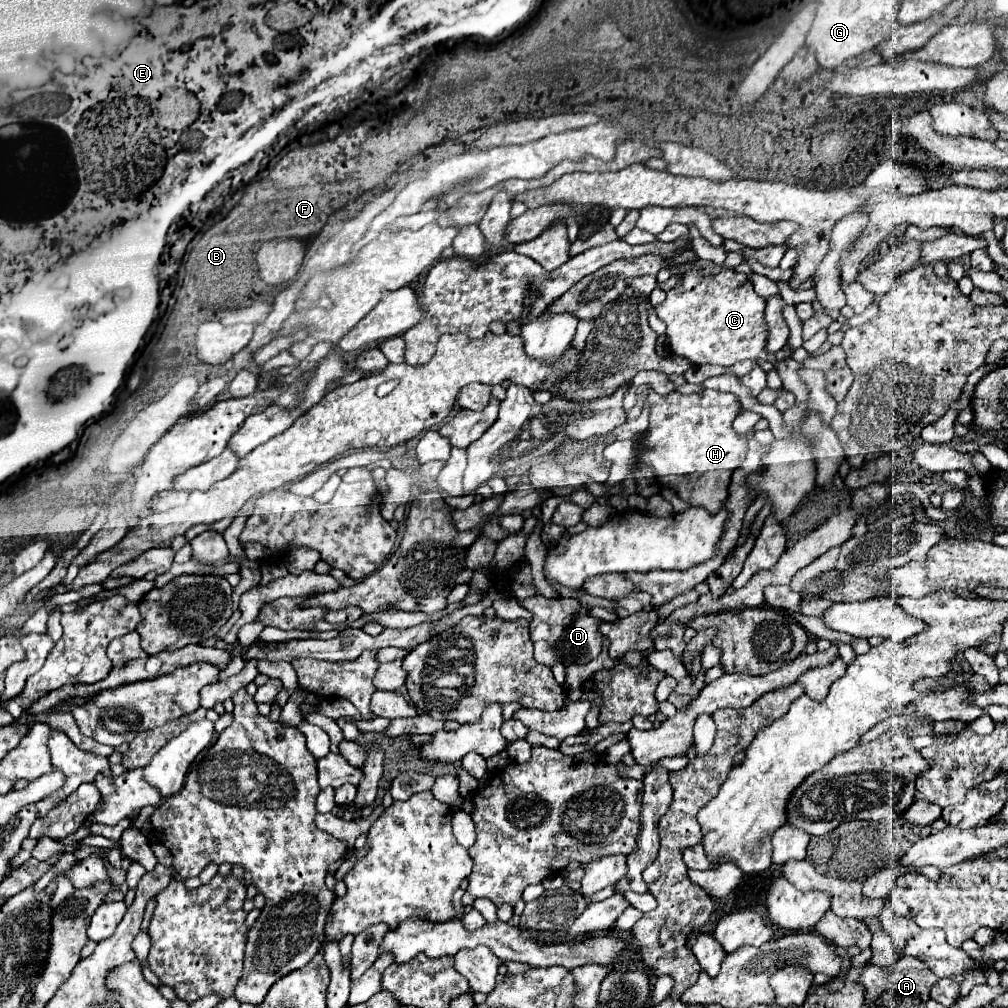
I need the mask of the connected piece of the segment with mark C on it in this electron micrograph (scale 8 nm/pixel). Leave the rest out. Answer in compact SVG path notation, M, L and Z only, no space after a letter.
M723 270L713 278L701 276L699 272L685 272L683 284L677 284L677 288L669 290L665 302L661 302L655 308L657 316L667 324L667 342L669 342L671 354L687 358L697 366L703 366L703 364L733 366L737 362L751 360L751 354L755 354L757 360L775 362L775 356L765 352L767 332L765 332L763 310L765 310L765 300L755 294L751 280L745 274L739 274L735 270Z

